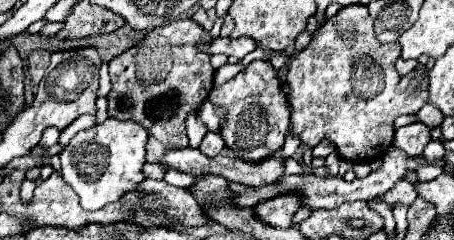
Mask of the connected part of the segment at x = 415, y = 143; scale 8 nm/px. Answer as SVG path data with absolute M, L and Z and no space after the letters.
M412 123L412 125L400 127L396 129L396 135L394 135L394 145L412 157L422 155L428 141L430 141L430 129L424 123Z

